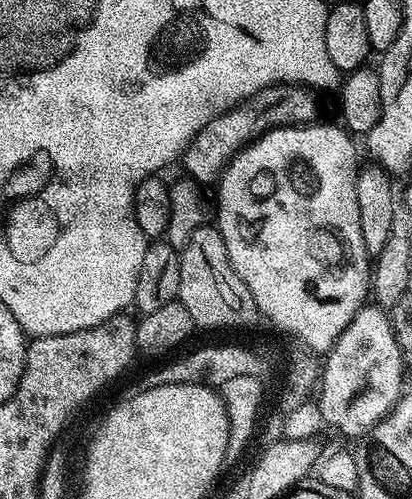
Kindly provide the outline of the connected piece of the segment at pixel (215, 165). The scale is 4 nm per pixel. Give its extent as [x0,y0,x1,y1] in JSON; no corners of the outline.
[181,85,311,187]

